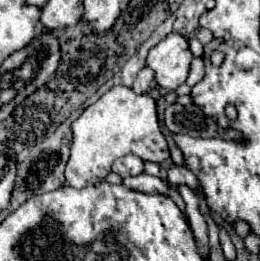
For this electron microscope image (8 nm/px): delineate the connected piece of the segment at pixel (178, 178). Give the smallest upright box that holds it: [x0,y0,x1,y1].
[167,164,199,192]

